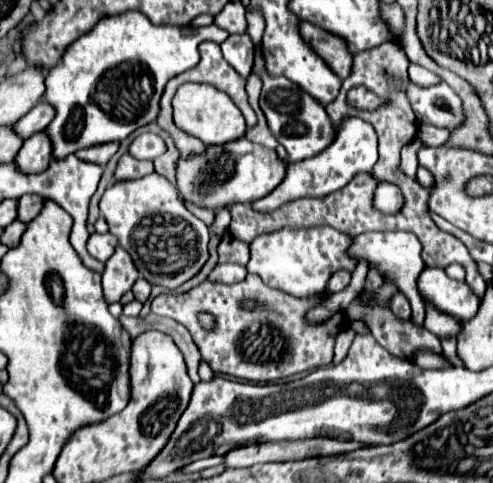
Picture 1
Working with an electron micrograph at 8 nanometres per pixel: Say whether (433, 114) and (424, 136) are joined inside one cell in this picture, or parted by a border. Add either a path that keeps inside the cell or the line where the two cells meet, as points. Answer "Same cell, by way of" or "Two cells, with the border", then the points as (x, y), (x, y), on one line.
Two cells, with the border (419, 125), (433, 125), (437, 128), (448, 130), (448, 133), (450, 133)

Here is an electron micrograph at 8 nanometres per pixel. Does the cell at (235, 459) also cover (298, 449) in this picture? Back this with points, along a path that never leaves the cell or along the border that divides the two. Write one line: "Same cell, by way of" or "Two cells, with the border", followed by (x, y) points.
Same cell, by way of (237, 459)

